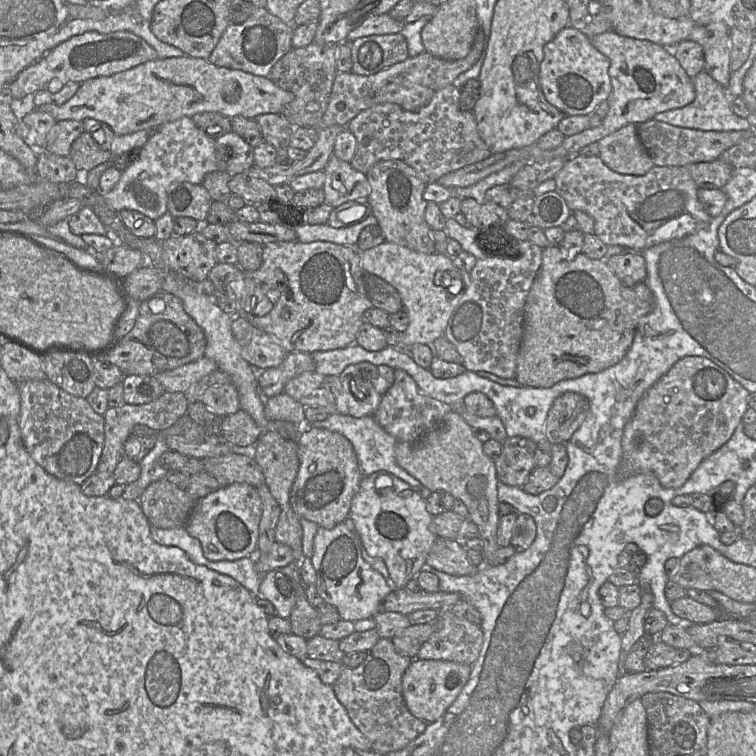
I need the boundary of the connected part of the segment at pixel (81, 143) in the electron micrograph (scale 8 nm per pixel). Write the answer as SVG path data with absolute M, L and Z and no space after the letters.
M84 131L73 142L69 157L80 175L83 175L96 166L109 161L113 155L109 151L100 148L91 134Z

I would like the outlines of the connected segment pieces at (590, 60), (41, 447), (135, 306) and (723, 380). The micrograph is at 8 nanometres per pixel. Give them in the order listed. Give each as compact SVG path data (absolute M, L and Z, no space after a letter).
M567 25L543 47L539 79L546 101L565 116L591 116L611 91L610 60L600 53L585 34Z
M48 379L17 384L21 411L19 427L25 449L49 475L79 486L96 472L104 444L104 418L96 413L85 398L73 396Z
M164 291L141 303L127 301L126 308L118 319L116 335L120 338L118 344L112 351L101 356L98 360L116 365L124 376L153 376L194 362L204 357L207 343L203 329L185 312L182 301Z
M686 356L678 360L644 393L626 424L622 436L622 459L616 472L618 479L649 473L665 488L681 487L704 459L731 438L749 407L749 394L739 382L708 358Z

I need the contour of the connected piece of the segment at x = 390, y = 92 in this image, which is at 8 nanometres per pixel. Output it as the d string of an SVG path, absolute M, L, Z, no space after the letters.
M479 29L470 52L460 60L444 60L424 51L367 76L358 75L352 71L337 72L327 109L317 129L330 126L347 127L361 111L382 103L394 103L404 110L416 112L426 106L438 90L452 84L458 75L470 69L479 60L484 47L485 37L483 31Z

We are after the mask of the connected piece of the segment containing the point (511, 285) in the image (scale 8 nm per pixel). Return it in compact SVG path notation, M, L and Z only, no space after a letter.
M530 241L518 243L520 258L484 258L470 272L470 285L455 307L444 332L463 358L466 370L486 371L504 379L516 377L517 356L522 342L524 306L534 279L542 265L543 249Z

